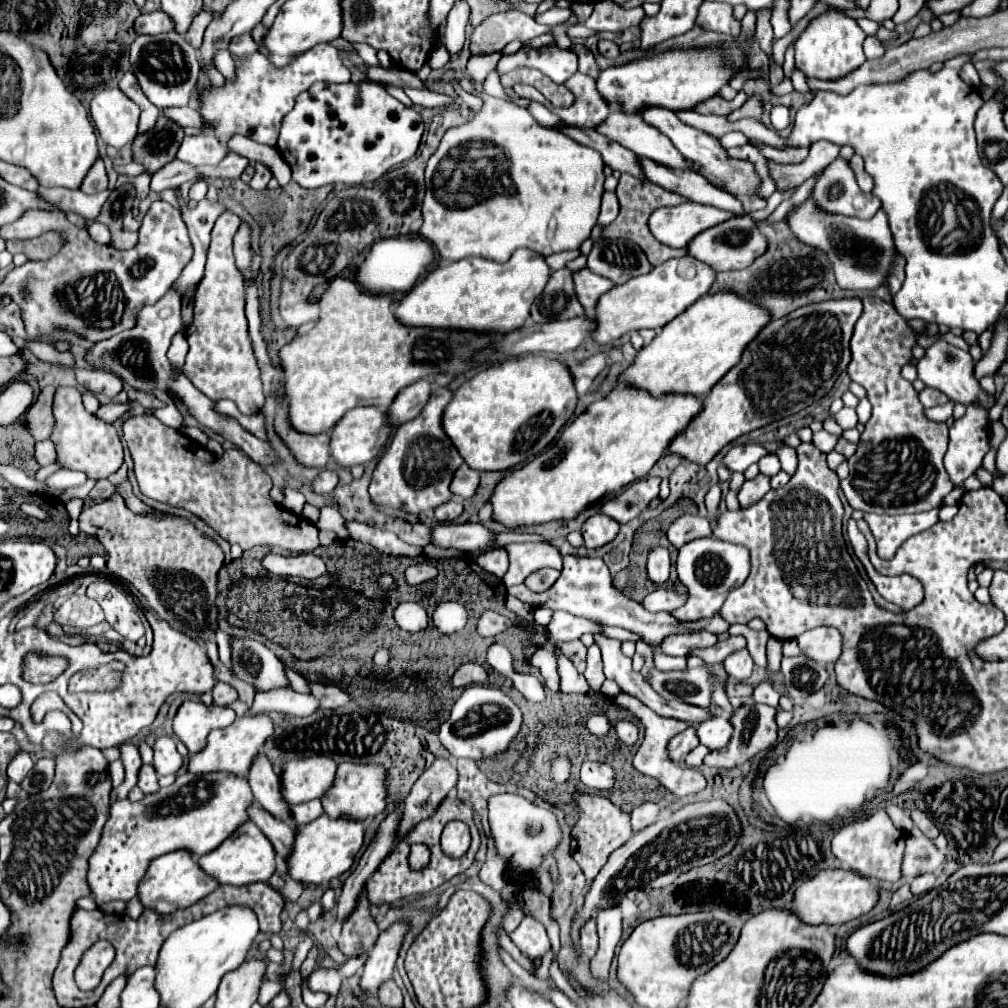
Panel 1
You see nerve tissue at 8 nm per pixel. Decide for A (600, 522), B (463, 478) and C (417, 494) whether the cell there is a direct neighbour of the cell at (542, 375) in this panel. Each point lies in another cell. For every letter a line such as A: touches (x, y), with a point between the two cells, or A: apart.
A: apart
B: touches (472, 468)
C: touches (446, 432)

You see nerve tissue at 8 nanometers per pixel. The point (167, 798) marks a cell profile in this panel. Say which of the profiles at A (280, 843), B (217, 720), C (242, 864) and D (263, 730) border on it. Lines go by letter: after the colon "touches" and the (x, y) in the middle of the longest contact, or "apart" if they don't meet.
A: touches (246, 811)
B: apart
C: touches (223, 841)
D: touches (217, 771)

